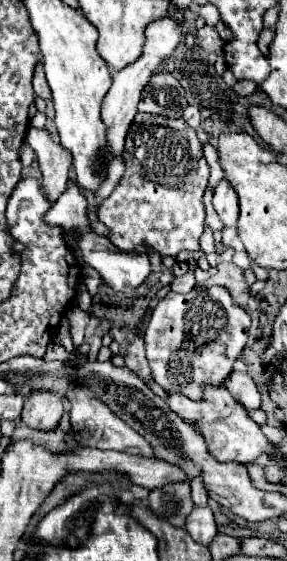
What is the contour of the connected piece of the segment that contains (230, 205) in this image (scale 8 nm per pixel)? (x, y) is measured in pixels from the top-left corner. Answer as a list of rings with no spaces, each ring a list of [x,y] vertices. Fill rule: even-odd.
[[[224,180],[214,190],[214,210],[218,212],[224,226],[236,226],[238,222],[238,194]]]

